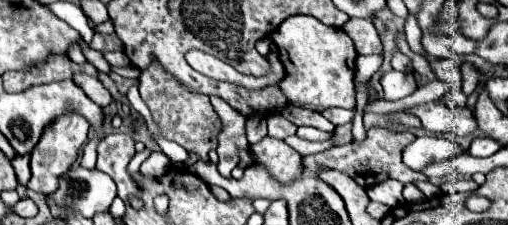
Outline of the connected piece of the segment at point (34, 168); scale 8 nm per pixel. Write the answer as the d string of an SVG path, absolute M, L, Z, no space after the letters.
M67 113L59 117L57 121L53 121L43 131L43 137L37 143L37 147L31 151L31 173L33 175L31 175L31 181L27 183L27 189L39 191L43 195L49 195L51 191L55 191L57 179L69 171L69 167L75 163L79 155L79 147L83 147L83 143L87 141L87 131L89 131L89 123L85 121L85 117L79 117L77 113Z

